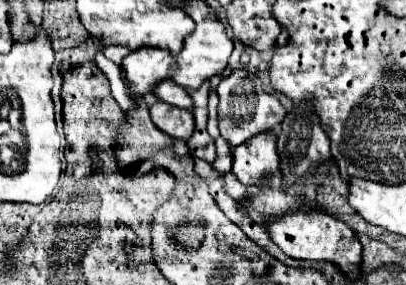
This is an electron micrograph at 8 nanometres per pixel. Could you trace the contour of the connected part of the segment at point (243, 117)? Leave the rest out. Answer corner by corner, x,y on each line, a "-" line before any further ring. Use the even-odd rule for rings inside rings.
235,73
221,79
221,83
217,87
217,95
219,95
219,105
217,105
219,131
221,131
221,137
231,147
239,147
243,141
249,141
251,137
255,137
259,133
277,129
283,123
285,109
279,105
279,99
275,95
267,95
261,89
253,89
253,93
241,97
241,81
237,79

